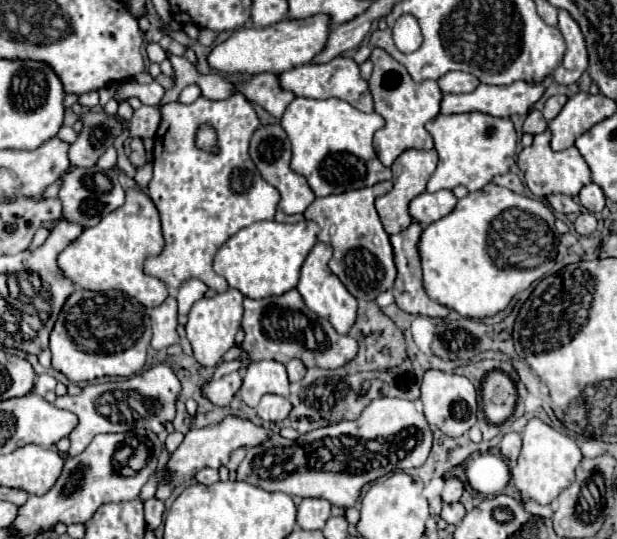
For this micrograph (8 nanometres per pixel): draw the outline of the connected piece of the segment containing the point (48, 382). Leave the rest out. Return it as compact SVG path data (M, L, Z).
M39 375L39 377L37 377L37 383L35 383L35 387L33 387L33 393L45 395L47 391L53 391L55 385L57 385L55 377L51 377L51 375Z

